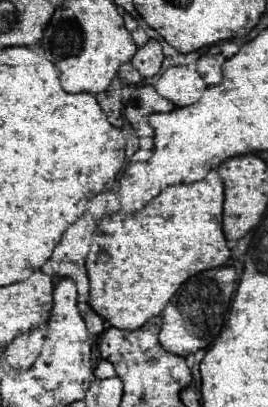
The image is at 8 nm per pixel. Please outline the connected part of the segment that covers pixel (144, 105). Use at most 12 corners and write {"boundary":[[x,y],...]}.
{"boundary":[[141,86],[125,104],[135,134],[153,136],[149,116],[175,104],[155,86]]}

